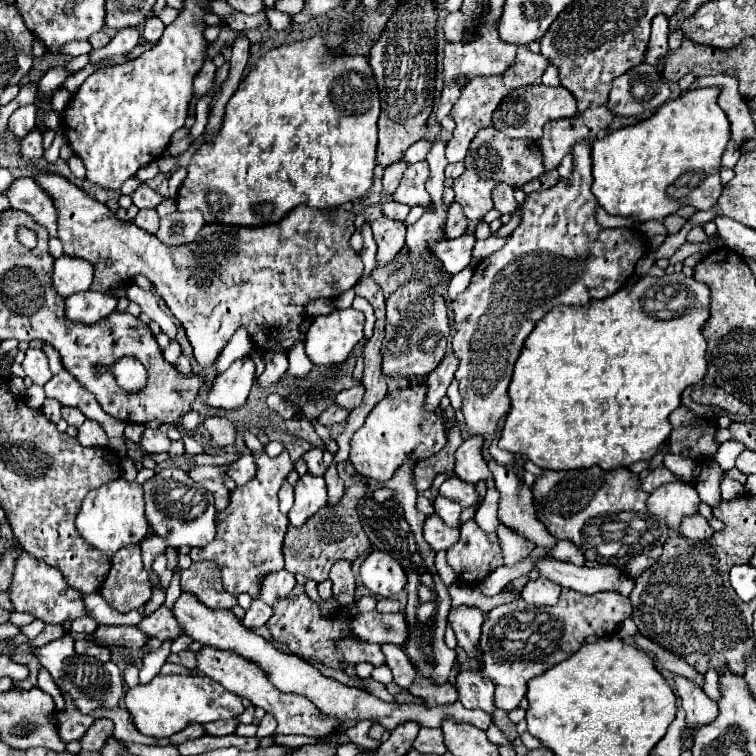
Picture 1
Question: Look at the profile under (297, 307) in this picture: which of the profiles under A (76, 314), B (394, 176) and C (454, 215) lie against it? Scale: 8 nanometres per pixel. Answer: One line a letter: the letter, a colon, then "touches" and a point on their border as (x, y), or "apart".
A: touches (99, 291)
B: apart
C: apart

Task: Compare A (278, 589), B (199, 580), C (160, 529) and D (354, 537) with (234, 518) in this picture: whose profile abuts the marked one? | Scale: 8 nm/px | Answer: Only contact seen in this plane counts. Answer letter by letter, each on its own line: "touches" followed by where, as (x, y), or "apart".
A: touches (262, 577)
B: touches (220, 574)
C: touches (214, 534)
D: touches (282, 547)

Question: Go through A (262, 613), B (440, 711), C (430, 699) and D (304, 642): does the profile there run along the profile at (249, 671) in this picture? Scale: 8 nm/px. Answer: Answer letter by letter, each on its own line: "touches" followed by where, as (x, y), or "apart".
A: apart
B: touches (273, 684)
C: apart
D: apart

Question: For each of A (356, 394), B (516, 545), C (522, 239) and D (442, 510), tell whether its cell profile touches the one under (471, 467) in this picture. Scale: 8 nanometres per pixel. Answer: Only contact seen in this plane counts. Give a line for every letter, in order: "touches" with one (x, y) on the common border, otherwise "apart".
A: apart
B: apart
C: touches (482, 454)
D: apart

